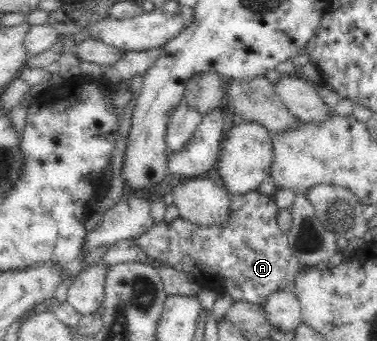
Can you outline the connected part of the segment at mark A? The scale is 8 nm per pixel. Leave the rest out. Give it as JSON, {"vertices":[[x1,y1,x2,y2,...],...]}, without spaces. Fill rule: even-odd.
{"vertices":[[258,190,237,196,231,194,232,213,230,221,223,226,199,227,182,218,171,223,157,221,144,235,135,238,133,244,148,258,169,266,178,272,187,274,190,279,199,283,202,288,217,290,231,295,234,301,245,301,263,306,273,292,290,289,297,273,304,268,289,250,288,237,279,228,277,213,279,209,273,196,261,194]]}

